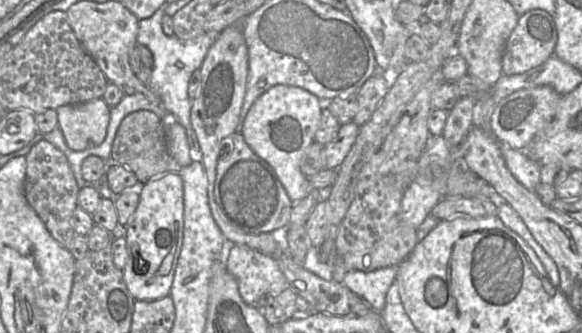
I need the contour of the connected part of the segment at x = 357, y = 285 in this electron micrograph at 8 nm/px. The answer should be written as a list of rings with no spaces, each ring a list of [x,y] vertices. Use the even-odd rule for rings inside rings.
[[[391,266],[370,272],[349,271],[341,283],[367,301],[373,310],[382,312],[387,293],[398,275],[398,267]]]

